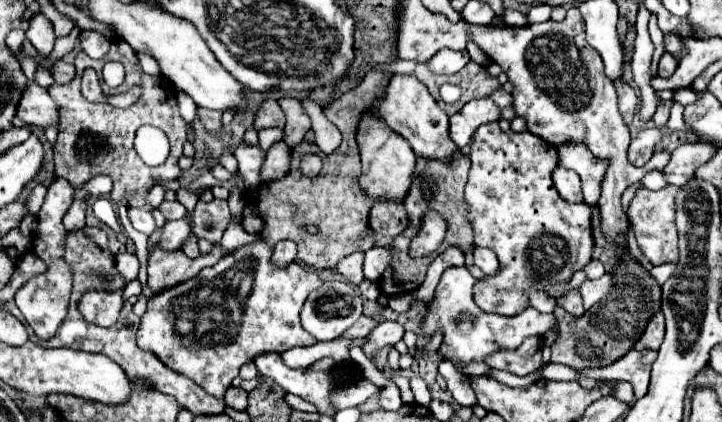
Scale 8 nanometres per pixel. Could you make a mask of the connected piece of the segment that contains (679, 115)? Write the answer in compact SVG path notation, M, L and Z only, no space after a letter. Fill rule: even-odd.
M673 103L673 107L671 107L671 117L669 117L669 121L667 121L667 129L669 129L669 131L693 133L693 129L687 127L687 123L683 123L683 105Z

